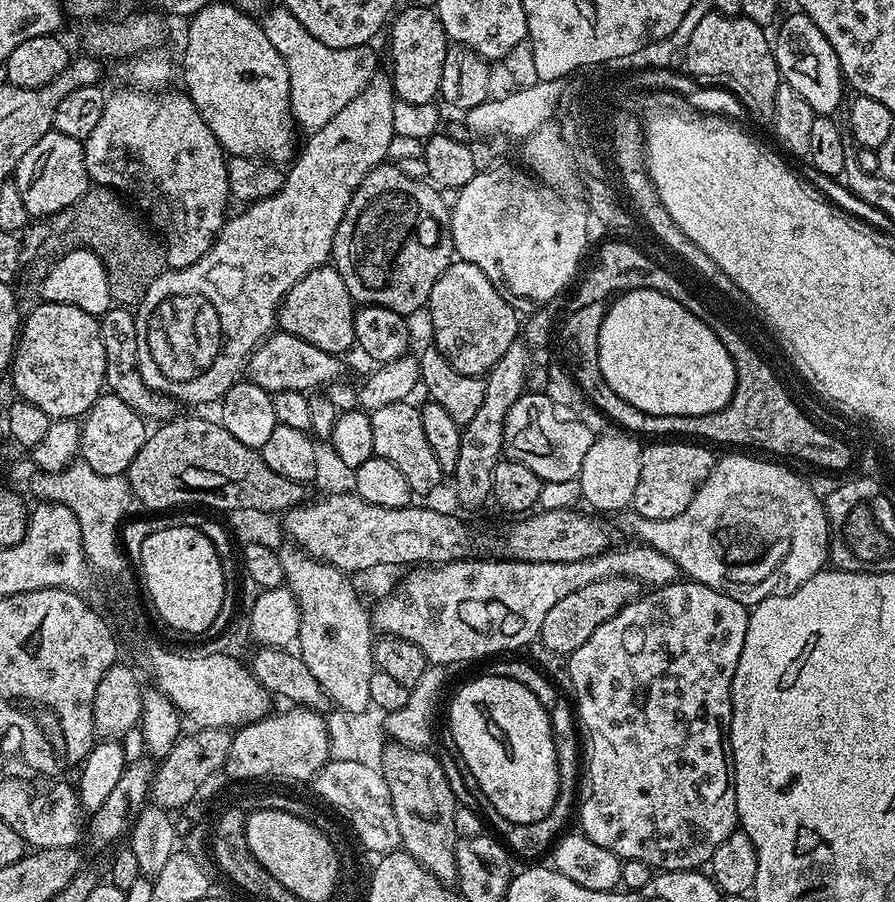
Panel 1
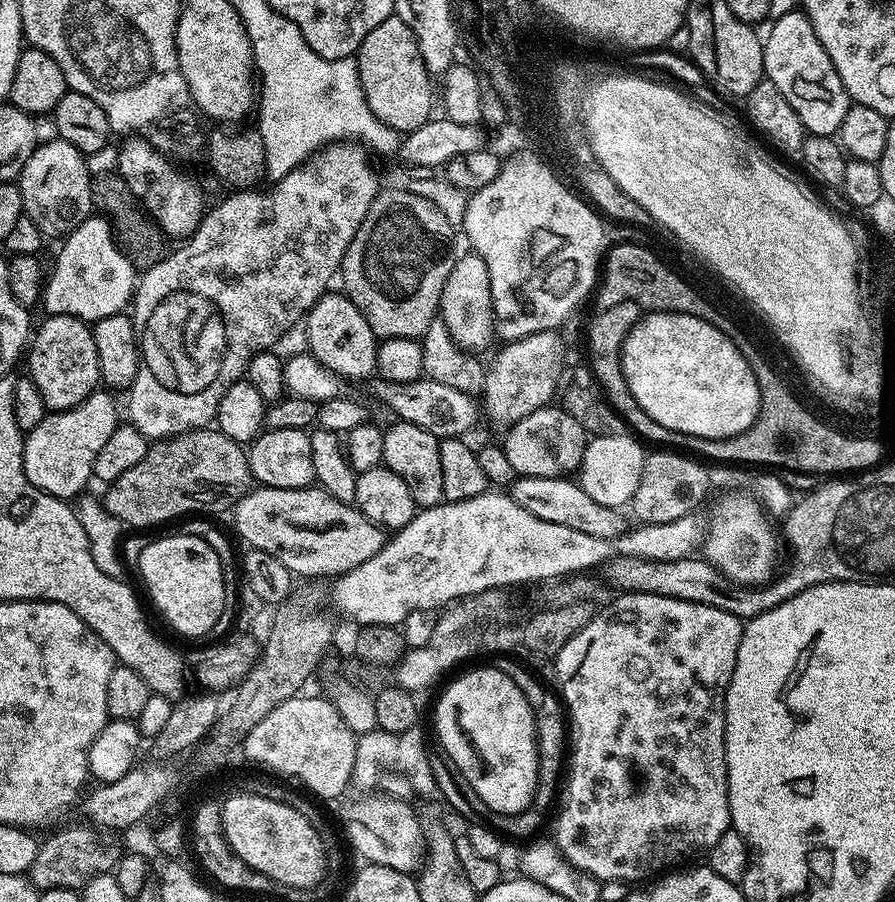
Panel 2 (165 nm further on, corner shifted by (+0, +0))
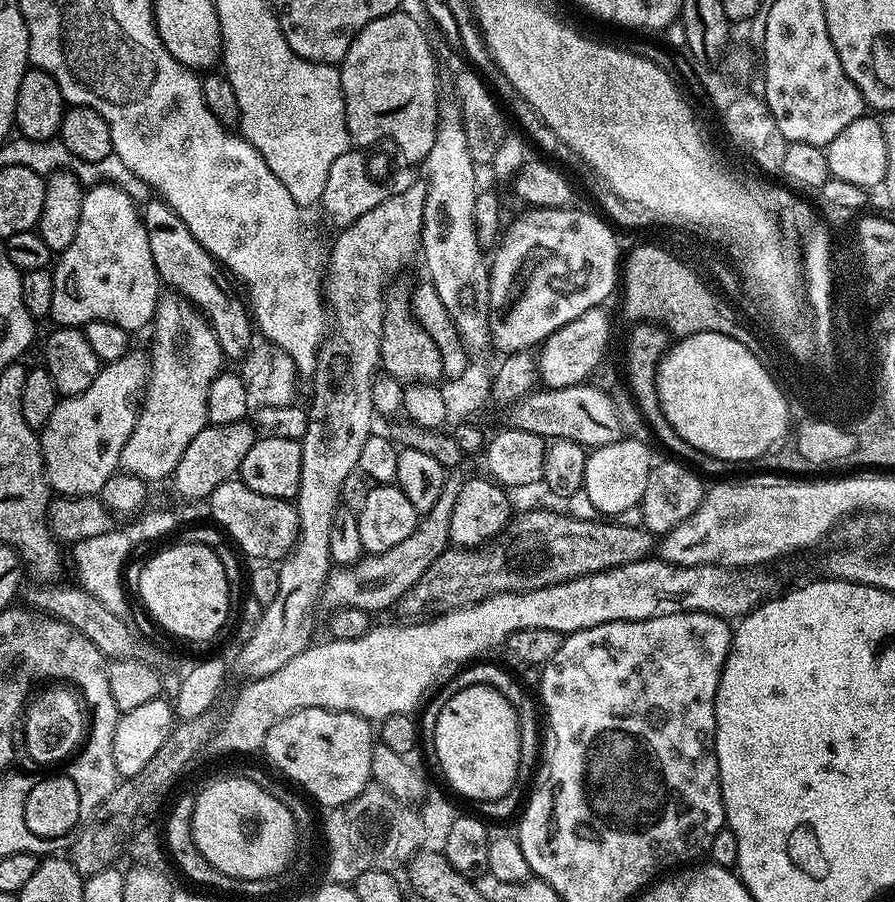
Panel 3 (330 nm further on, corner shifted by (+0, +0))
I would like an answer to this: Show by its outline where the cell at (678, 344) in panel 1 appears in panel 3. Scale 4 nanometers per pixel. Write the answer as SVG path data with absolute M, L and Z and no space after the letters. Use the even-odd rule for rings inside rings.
M699 332L677 339L660 359L656 386L662 413L674 430L690 446L714 458L735 462L756 460L763 452L771 453L788 432L790 408L774 378L754 353L726 334Z

